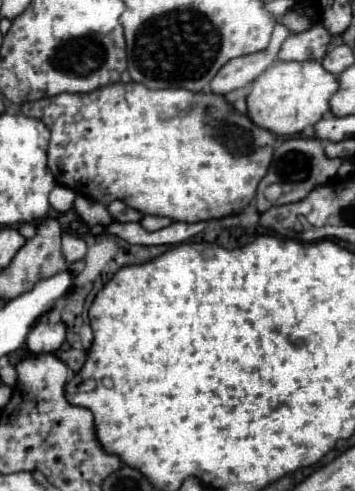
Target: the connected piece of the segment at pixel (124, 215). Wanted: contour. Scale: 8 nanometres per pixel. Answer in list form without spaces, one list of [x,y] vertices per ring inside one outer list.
[[[119,200],[111,202],[111,204],[107,206],[107,210],[111,212],[111,216],[113,216],[117,222],[139,222],[139,220],[143,218],[141,212],[131,210],[127,204],[123,204],[123,202],[119,202]]]

